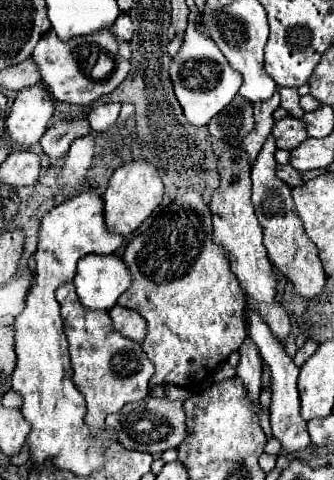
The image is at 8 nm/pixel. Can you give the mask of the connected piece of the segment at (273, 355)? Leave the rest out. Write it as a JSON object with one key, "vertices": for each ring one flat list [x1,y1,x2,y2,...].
{"vertices":[[249,309,247,311,247,325,249,325,249,335,255,341,263,361,269,365,271,369,271,429,273,435,281,441,281,455,289,455,301,449,307,449,311,445,309,433,307,433,307,423,305,419,301,419,301,405,299,405,299,393,297,393,297,377,299,377,299,367,293,363,293,359,289,359,285,355,285,349,281,343,275,341,275,337,271,335,269,327,261,321,261,317]]}

